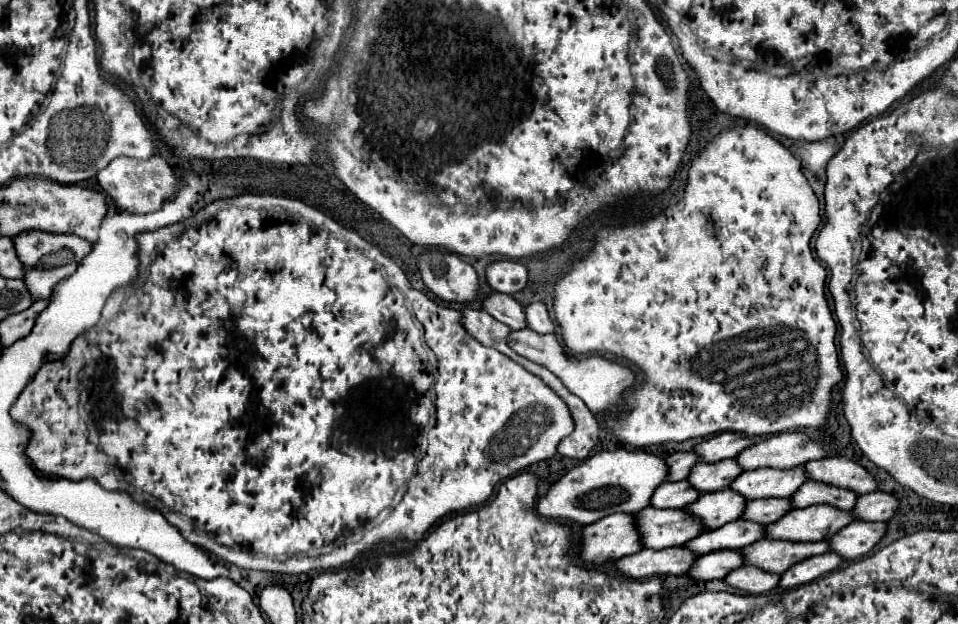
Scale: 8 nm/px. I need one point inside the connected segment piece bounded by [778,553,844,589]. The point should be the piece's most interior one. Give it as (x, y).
(813, 567)

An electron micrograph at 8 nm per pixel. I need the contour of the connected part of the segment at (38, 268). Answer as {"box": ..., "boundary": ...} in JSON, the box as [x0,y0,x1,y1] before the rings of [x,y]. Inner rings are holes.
{"box":[14,231,92,301],"boundary":[[[28,231],[22,233],[20,237],[14,239],[14,249],[16,255],[20,257],[20,263],[24,267],[24,285],[30,291],[34,301],[48,299],[52,293],[52,287],[56,281],[62,281],[68,277],[68,273],[76,271],[76,265],[82,261],[84,253],[88,253],[92,245],[84,241],[82,237],[72,237],[72,235],[52,235],[52,233],[40,233],[40,231]]]}

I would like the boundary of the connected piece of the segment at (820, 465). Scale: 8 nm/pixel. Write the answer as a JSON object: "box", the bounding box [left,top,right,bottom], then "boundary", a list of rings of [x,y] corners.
{"box":[804,457,878,495],"boundary":[[[824,457],[818,461],[808,461],[804,469],[810,481],[850,489],[858,495],[866,495],[878,489],[878,483],[862,465],[844,457]]]}

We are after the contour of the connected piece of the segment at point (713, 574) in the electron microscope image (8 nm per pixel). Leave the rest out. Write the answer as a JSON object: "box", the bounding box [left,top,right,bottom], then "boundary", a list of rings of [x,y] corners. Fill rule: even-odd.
{"box":[686,551,744,581],"boundary":[[[724,551],[724,553],[708,553],[704,557],[696,557],[692,567],[686,575],[690,575],[696,581],[712,581],[712,579],[724,579],[728,571],[742,567],[744,561],[740,561],[740,551]]]}

